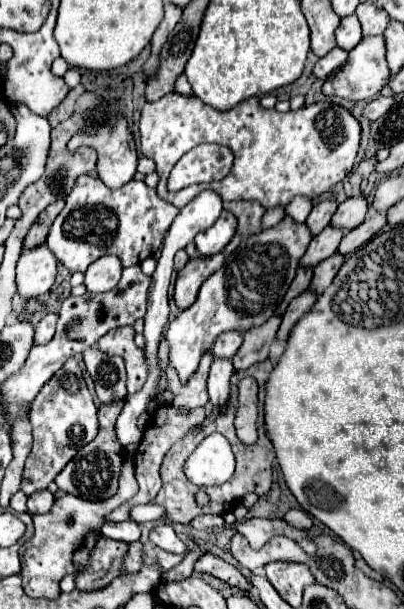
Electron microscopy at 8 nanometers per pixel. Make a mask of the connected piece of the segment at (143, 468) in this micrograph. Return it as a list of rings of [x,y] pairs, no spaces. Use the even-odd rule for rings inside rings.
[[[160,406],[160,408],[152,414],[150,426],[146,426],[146,430],[144,430],[144,438],[142,438],[142,442],[140,442],[138,456],[136,456],[136,480],[138,480],[138,484],[140,484],[140,492],[138,492],[132,500],[128,500],[128,502],[122,504],[120,508],[116,508],[112,514],[108,514],[110,520],[114,520],[114,522],[130,520],[130,510],[132,510],[134,506],[138,506],[138,504],[148,504],[148,502],[154,500],[154,496],[158,494],[160,484],[162,484],[162,480],[160,480],[160,466],[162,466],[162,460],[164,460],[166,452],[170,450],[170,446],[174,446],[178,440],[182,440],[182,436],[184,436],[186,432],[190,432],[190,430],[194,430],[198,424],[202,424],[202,420],[204,420],[204,408],[196,408],[196,410],[192,410],[190,414],[182,416],[182,414],[178,414],[176,408],[172,408],[172,406]]]

